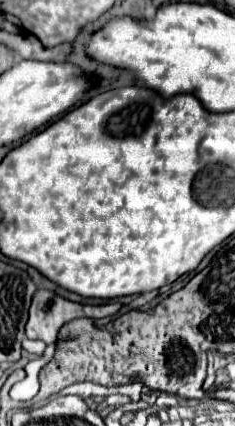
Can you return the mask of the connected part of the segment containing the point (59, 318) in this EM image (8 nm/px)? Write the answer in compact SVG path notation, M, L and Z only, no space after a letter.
M37 291L29 309L27 321L27 337L39 339L45 343L55 343L59 329L81 317L101 319L115 315L121 309L121 303L107 303L107 305L81 305L71 303L53 291Z

